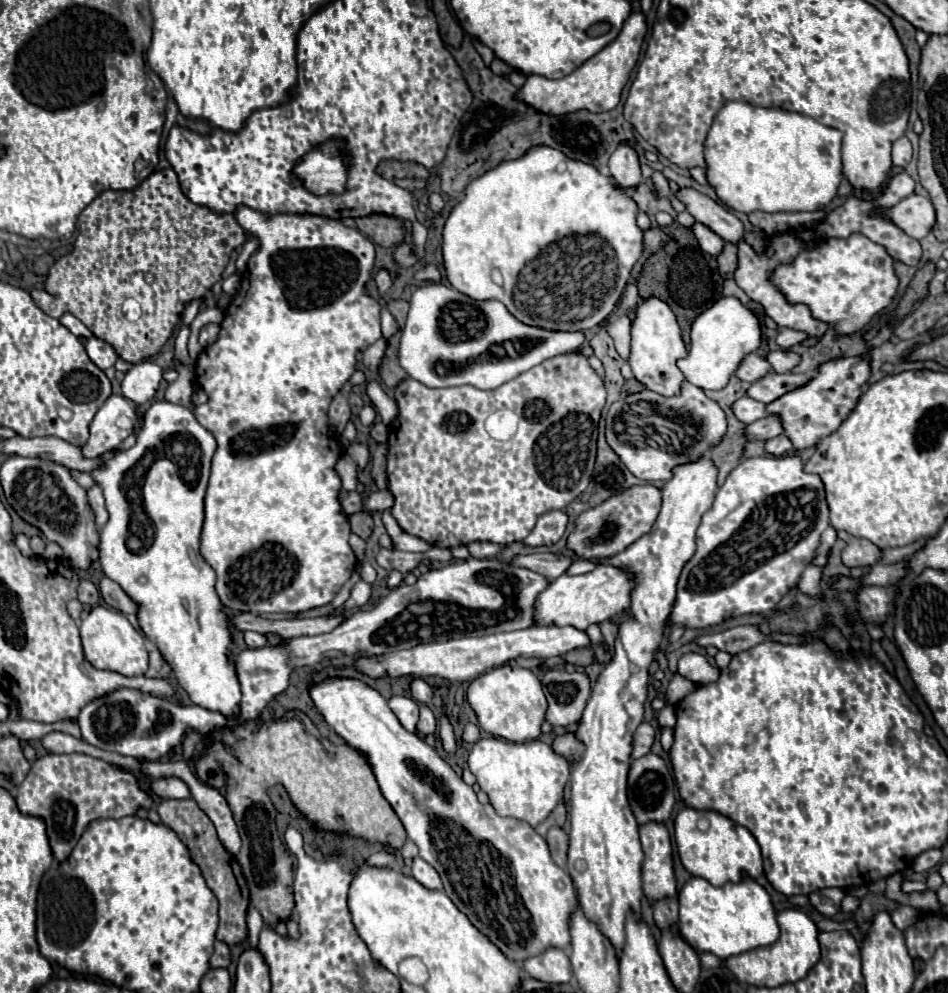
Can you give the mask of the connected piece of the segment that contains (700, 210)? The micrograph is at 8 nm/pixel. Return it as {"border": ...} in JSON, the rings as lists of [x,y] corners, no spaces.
{"border":[[[680,188],[676,194],[688,208],[688,212],[704,226],[708,226],[712,232],[716,232],[724,242],[730,244],[740,244],[744,242],[744,226],[742,222],[724,206],[716,204],[708,196],[690,190],[690,188]]]}

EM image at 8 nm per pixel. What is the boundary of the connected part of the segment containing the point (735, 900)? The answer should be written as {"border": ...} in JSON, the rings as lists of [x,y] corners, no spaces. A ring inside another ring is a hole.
{"border":[[[690,878],[686,882],[686,886],[678,892],[678,900],[682,900],[682,904],[680,904],[680,934],[698,952],[710,952],[710,954],[716,954],[718,958],[728,958],[728,956],[742,954],[742,952],[748,952],[748,950],[754,950],[760,946],[770,946],[780,936],[780,928],[776,924],[776,912],[772,908],[768,892],[758,882],[754,882],[750,878],[746,878],[744,882],[738,882],[738,884],[726,882],[720,888],[714,888],[704,878]]]}

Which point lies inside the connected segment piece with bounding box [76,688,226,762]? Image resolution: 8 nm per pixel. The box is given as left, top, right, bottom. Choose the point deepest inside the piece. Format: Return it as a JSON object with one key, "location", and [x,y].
{"location":[132,723]}

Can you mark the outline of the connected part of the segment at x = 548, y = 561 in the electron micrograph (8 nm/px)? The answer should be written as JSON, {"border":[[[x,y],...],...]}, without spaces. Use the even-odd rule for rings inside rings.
{"border":[[[518,554],[510,560],[510,564],[518,568],[528,568],[532,572],[546,576],[548,580],[554,580],[562,576],[564,570],[570,566],[570,558],[556,554]]]}

